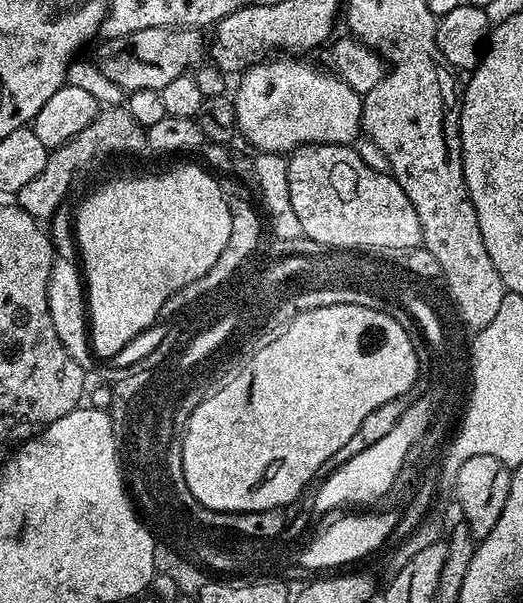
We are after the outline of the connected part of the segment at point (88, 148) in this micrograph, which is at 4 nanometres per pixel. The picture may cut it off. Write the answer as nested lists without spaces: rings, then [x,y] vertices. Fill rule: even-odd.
[[[126,108],[103,109],[96,116],[96,120],[92,120],[92,124],[88,124],[88,128],[84,128],[84,132],[72,136],[72,140],[68,140],[62,146],[47,153],[44,172],[40,172],[40,176],[36,176],[36,180],[24,184],[24,188],[18,190],[16,204],[24,212],[31,214],[33,218],[39,220],[50,218],[61,208],[62,201],[65,200],[66,193],[69,192],[70,185],[74,182],[74,177],[89,162],[94,162],[97,158],[104,157],[105,154],[134,154],[137,150],[145,151],[146,149],[146,131]]]

